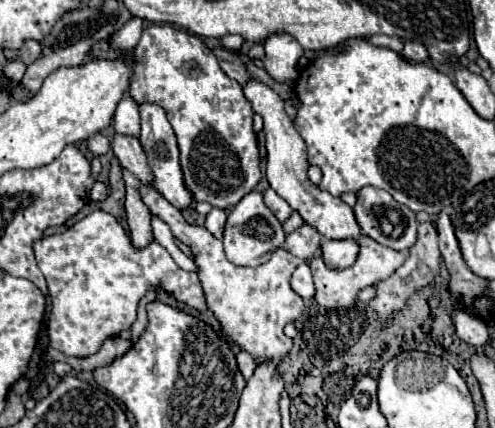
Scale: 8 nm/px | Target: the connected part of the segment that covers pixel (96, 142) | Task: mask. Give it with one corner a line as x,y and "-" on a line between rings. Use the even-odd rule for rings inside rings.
95,134
95,136
91,136
91,138
87,140
87,150
89,150
91,154
103,156
103,154
109,152
109,148
111,148
111,142
109,142
103,134

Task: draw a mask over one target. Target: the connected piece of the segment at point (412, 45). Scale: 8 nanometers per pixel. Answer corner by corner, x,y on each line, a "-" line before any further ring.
407,42
401,50
401,56
409,62
425,62
429,56
427,56
427,48
421,44
421,42

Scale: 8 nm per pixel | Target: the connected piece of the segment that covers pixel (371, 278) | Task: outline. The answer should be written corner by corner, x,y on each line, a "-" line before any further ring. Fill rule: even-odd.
367,234
359,236
359,256
355,260
355,264
345,268
345,270
331,270
325,266
323,258
321,256
315,256
309,266
311,266
311,272
313,272
313,280
315,280
315,288
317,288
317,294
315,294
315,300
319,306
323,308
349,308
355,304
357,300
357,292
365,286
371,286
371,284
377,284
385,278
389,278
401,264
405,262
405,256
393,248
387,248
387,246
381,246
379,242
375,242
373,238
369,238

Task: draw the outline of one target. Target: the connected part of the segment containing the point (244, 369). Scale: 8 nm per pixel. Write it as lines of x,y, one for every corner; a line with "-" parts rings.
239,352
235,358
237,358
237,366
239,366
239,370
241,370
243,378
245,378
245,380
249,380
249,378
251,378
251,374
253,374
253,370
257,368
257,362
255,362
247,352

